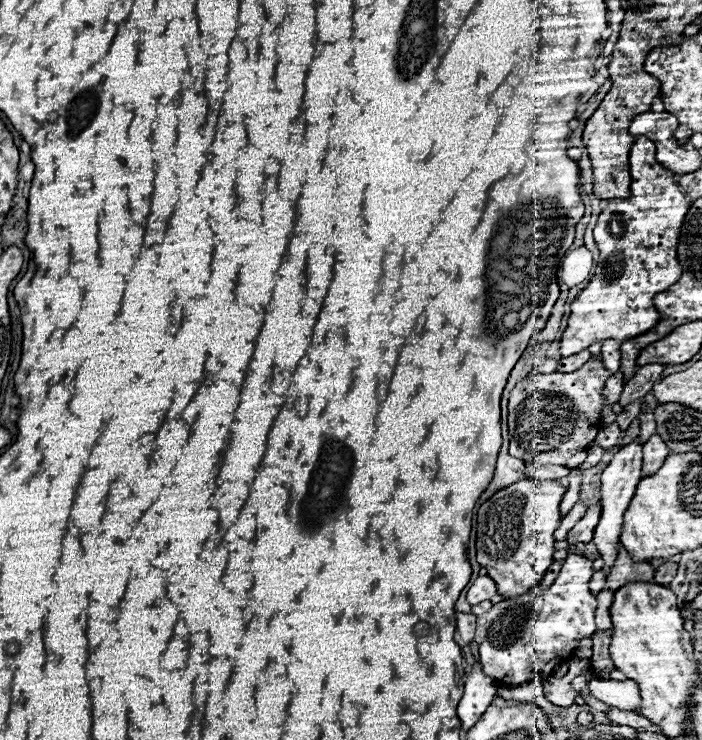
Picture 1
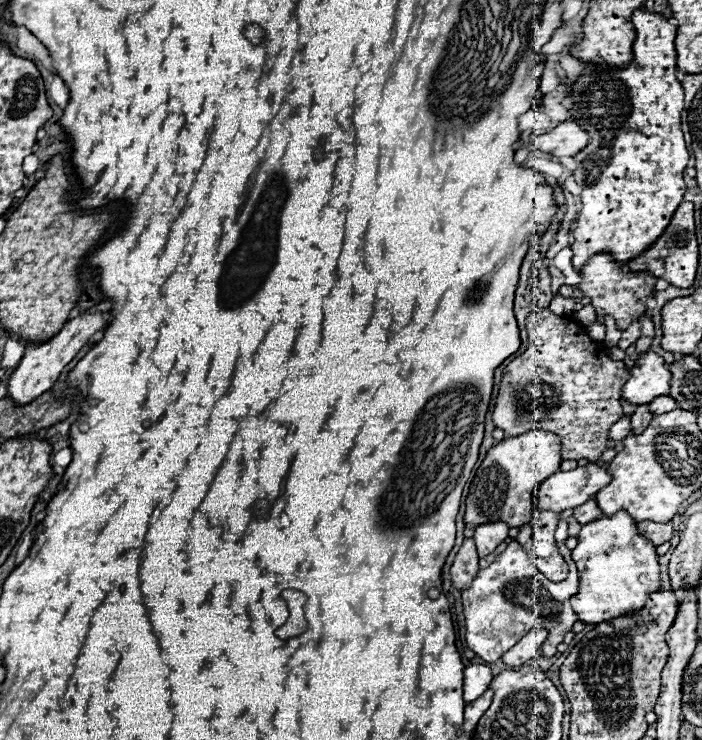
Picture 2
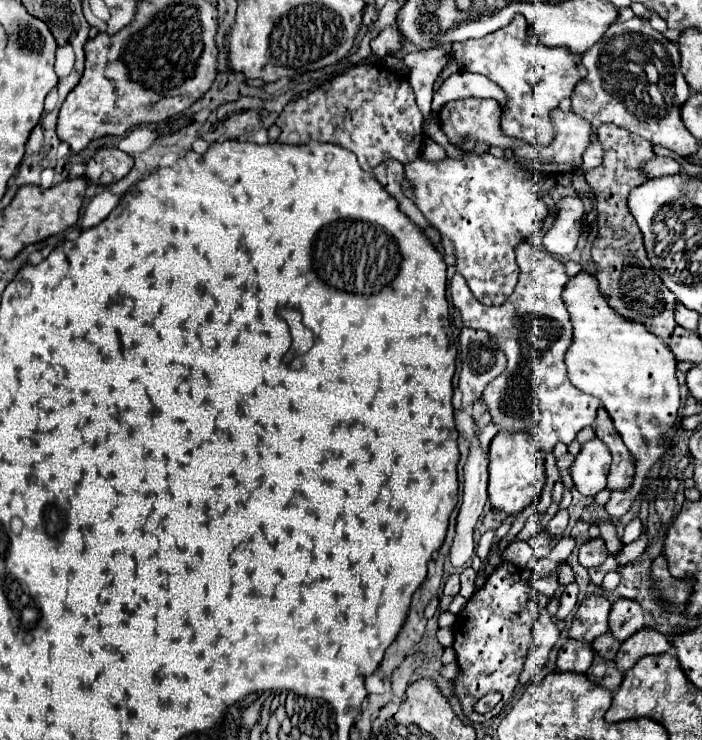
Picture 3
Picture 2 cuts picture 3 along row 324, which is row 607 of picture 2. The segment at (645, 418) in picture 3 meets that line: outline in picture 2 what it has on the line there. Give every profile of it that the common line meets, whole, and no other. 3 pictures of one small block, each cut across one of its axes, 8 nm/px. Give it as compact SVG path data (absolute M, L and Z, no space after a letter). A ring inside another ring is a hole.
M618 512L612 518L600 518L584 524L578 534L578 546L572 558L580 574L580 590L570 604L584 624L602 624L618 616L626 616L644 608L648 594L660 590L660 562L656 546L648 544L636 532L628 512Z

